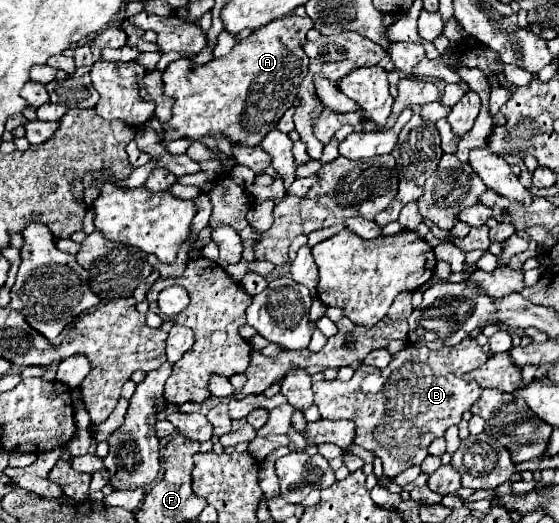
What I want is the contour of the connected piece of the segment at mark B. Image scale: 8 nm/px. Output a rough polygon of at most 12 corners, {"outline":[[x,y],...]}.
{"outline":[[472,338],[314,382],[394,478],[480,398]]}

